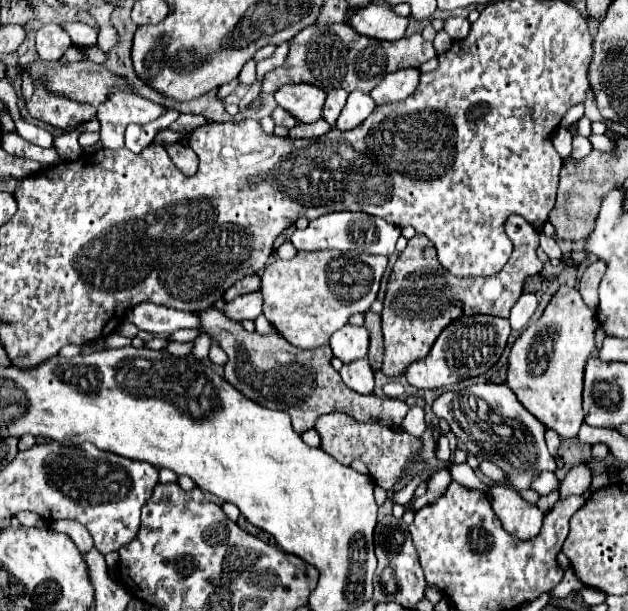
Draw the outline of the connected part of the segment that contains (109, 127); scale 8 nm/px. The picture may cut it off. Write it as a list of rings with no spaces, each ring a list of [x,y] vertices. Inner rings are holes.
[[[113,90],[105,104],[101,104],[97,112],[97,120],[101,122],[101,144],[103,148],[123,148],[123,134],[129,124],[147,124],[163,116],[167,108],[163,104],[155,104],[147,98],[141,98],[131,92]]]

